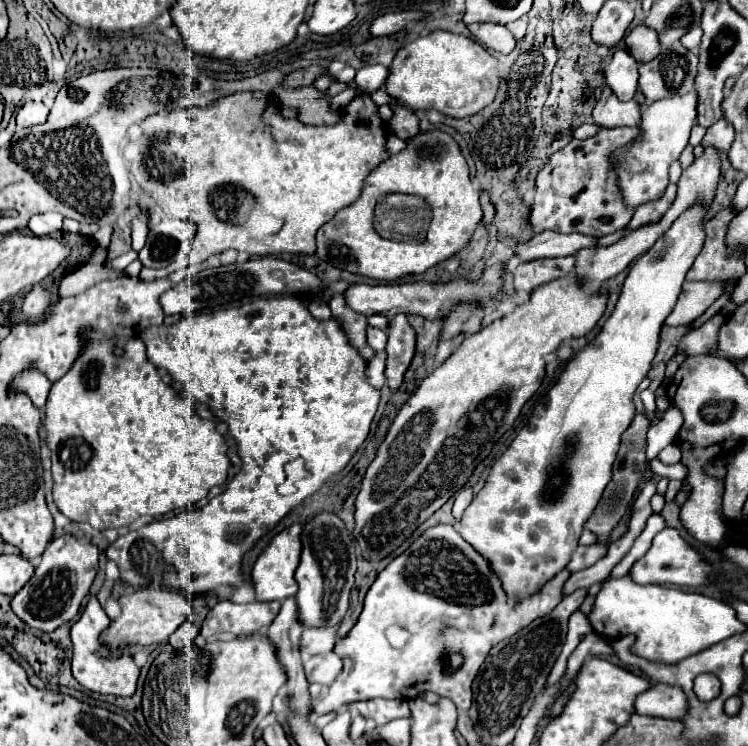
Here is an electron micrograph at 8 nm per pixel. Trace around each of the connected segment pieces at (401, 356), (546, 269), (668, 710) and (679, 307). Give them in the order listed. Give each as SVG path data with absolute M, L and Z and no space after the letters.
M398 314L390 322L390 334L388 334L388 360L386 360L386 382L390 392L396 392L404 380L404 374L414 358L416 350L416 332L408 324L404 314Z
M540 258L518 264L514 270L514 288L532 292L540 284L564 278L574 270L576 258Z
M656 684L654 688L638 696L636 712L658 718L680 720L688 712L688 698L680 686Z
M684 282L682 294L672 314L666 318L666 324L680 326L680 324L694 322L722 294L724 294L724 282Z

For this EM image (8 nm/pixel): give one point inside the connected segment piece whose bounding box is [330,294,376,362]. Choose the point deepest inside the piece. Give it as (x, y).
(354, 324)

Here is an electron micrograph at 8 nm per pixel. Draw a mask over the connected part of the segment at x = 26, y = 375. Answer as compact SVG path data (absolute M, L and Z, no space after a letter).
M34 370L22 372L22 376L18 376L18 380L14 380L14 388L26 392L28 398L32 400L32 404L36 408L40 408L42 416L44 416L44 404L46 404L50 386L52 386L52 382L46 378L46 374L34 372Z

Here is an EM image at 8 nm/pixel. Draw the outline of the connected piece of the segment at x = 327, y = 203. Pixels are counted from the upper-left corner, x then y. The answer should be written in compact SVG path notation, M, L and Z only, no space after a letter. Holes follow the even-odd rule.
M238 92L232 96L226 96L222 100L218 100L216 104L208 106L208 108L176 108L172 112L168 112L164 118L154 114L148 116L142 122L142 130L144 134L140 136L140 140L132 142L126 146L126 158L132 162L132 174L136 178L136 182L142 186L144 192L150 192L156 202L164 208L164 212L176 216L176 218L184 218L184 220L192 220L198 228L196 240L194 240L194 250L198 260L206 260L214 254L220 254L224 250L238 250L238 252L246 252L250 256L272 256L272 254L314 254L316 252L316 232L322 224L326 224L328 220L334 218L334 214L346 206L350 206L352 202L358 200L358 196L362 194L362 186L366 176L384 160L390 158L390 154L384 150L386 144L386 136L384 136L384 122L378 116L378 108L370 98L354 98L344 112L344 118L332 126L310 126L300 124L296 118L280 118L278 116L278 105L273 104L273 99L269 94L262 92ZM252 214L260 214L262 216L262 228L252 228L250 226L250 216Z

